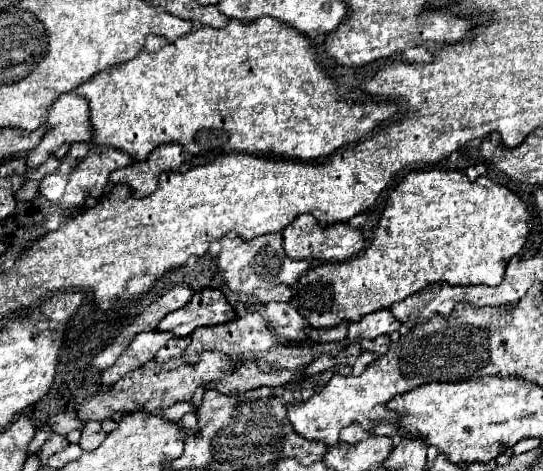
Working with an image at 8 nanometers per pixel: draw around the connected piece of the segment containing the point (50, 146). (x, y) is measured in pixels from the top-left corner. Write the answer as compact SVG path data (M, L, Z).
M75 92L63 94L53 104L47 126L51 130L43 136L39 146L25 156L29 168L43 164L51 154L61 160L73 142L91 142L91 114L87 98Z

